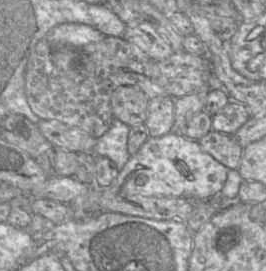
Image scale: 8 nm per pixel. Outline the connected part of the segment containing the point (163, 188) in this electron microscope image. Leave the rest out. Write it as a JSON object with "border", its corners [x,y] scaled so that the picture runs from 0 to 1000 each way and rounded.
{"border":[[[647,483],[605,506],[556,506],[519,561],[489,576],[436,661],[391,701],[447,723],[628,723],[774,742],[823,727],[857,627],[771,561],[744,520]]]}

